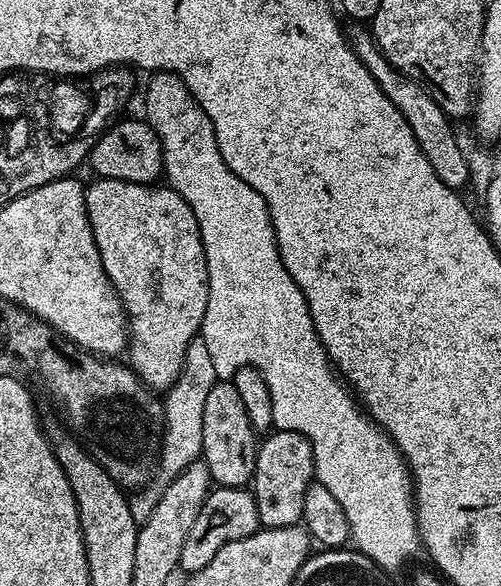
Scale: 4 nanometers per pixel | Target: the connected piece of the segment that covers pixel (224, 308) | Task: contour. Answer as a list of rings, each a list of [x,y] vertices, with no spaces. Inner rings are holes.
[[[156,71],[148,79],[151,80],[143,95],[142,114],[163,146],[166,186],[189,201],[189,209],[193,209],[193,217],[197,217],[197,229],[201,229],[205,265],[209,273],[209,301],[205,305],[201,336],[209,349],[217,379],[234,380],[242,367],[257,369],[257,373],[265,377],[269,397],[273,397],[273,424],[280,431],[301,433],[310,441],[315,479],[341,477],[345,487],[351,487],[351,495],[361,497],[361,533],[411,531],[413,527],[419,527],[407,461],[391,436],[361,410],[351,388],[337,377],[331,358],[321,345],[321,337],[317,337],[309,305],[301,289],[297,289],[297,281],[289,277],[289,269],[285,269],[281,261],[266,201],[257,189],[253,189],[253,185],[241,181],[241,177],[225,165],[225,157],[221,157],[221,149],[217,145],[213,121],[193,98],[183,78],[171,71]]]

